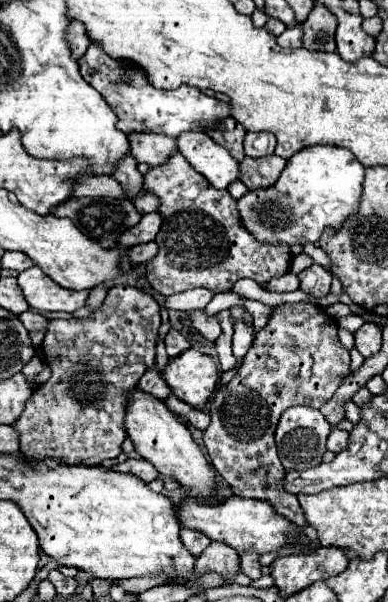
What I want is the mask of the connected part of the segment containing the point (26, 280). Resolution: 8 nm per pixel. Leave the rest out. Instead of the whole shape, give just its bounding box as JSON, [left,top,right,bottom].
[18,267,88,313]

